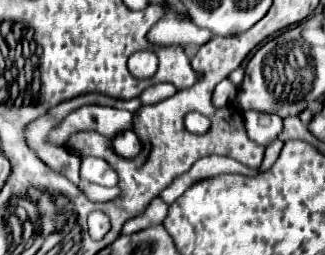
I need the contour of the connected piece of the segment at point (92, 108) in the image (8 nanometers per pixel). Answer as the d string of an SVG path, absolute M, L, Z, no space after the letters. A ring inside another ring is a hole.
M88 104L88 106L82 106L74 112L70 112L58 126L54 126L48 134L48 140L52 144L60 144L78 130L96 130L102 136L112 138L114 134L132 128L130 118L132 118L132 114L126 110Z

